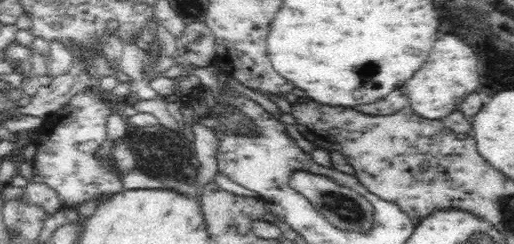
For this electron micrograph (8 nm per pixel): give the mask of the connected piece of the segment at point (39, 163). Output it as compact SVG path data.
M84 90L45 119L42 128L43 139L37 142L33 166L37 179L56 190L63 208L71 215L88 200L124 190L120 174L116 172L111 161L102 162L94 156L98 146L108 138L106 124L111 113L109 103L91 91Z

